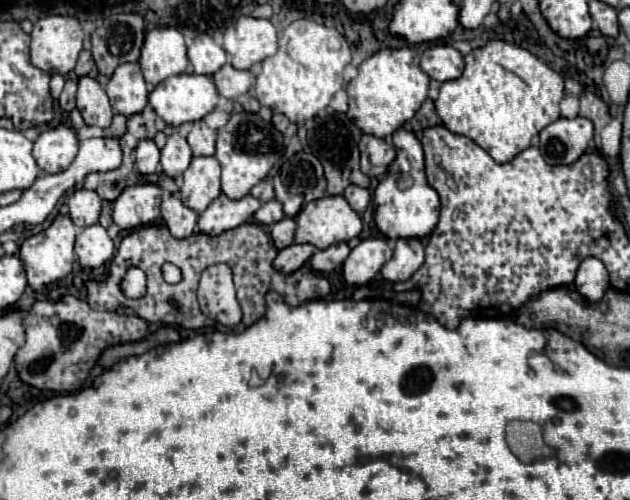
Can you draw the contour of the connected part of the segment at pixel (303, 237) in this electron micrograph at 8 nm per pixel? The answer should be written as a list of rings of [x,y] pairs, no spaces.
[[[326,195],[322,199],[306,203],[294,219],[298,223],[296,243],[310,243],[316,249],[328,249],[334,243],[350,241],[352,237],[356,237],[362,231],[360,215],[348,205],[348,201],[342,195],[332,195],[332,197]]]

